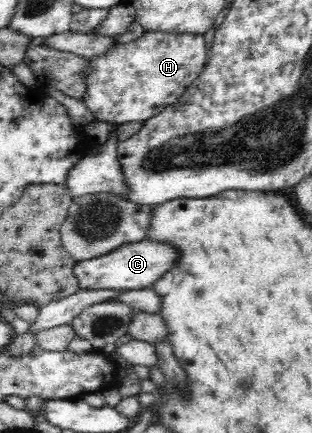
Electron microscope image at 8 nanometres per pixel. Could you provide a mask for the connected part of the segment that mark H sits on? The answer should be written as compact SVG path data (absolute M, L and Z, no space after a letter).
M145 30L143 35L133 42L113 44L107 52L101 52L101 56L83 58L87 61L87 70L83 70L81 74L85 83L85 94L81 100L95 121L113 123L117 126L127 122L143 123L181 98L189 85L203 72L207 64L207 56L209 50L203 35L193 32L165 33Z

